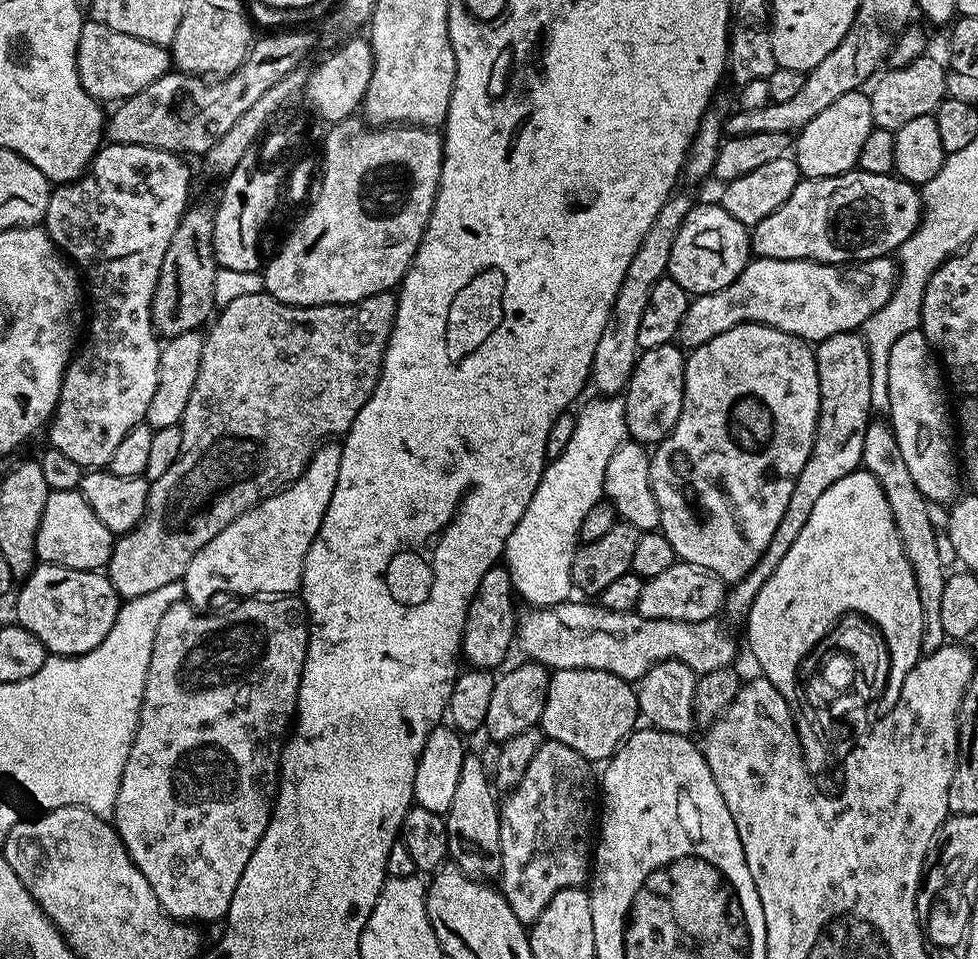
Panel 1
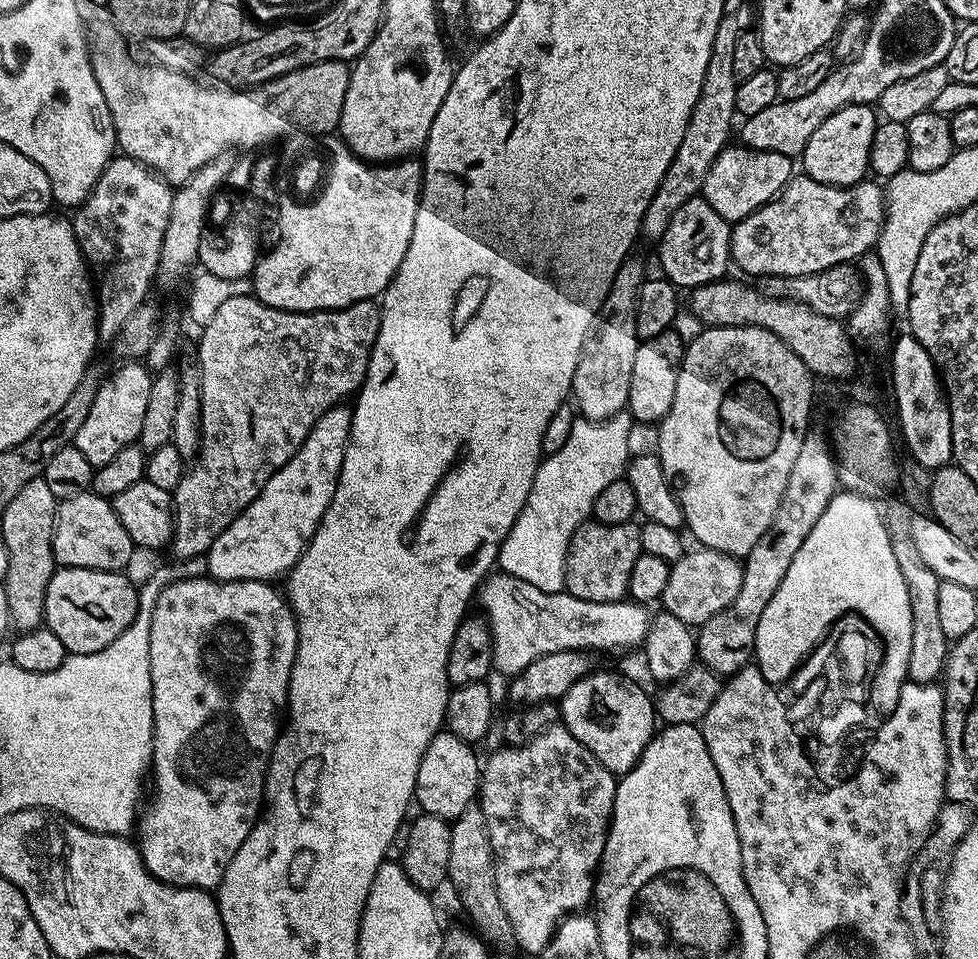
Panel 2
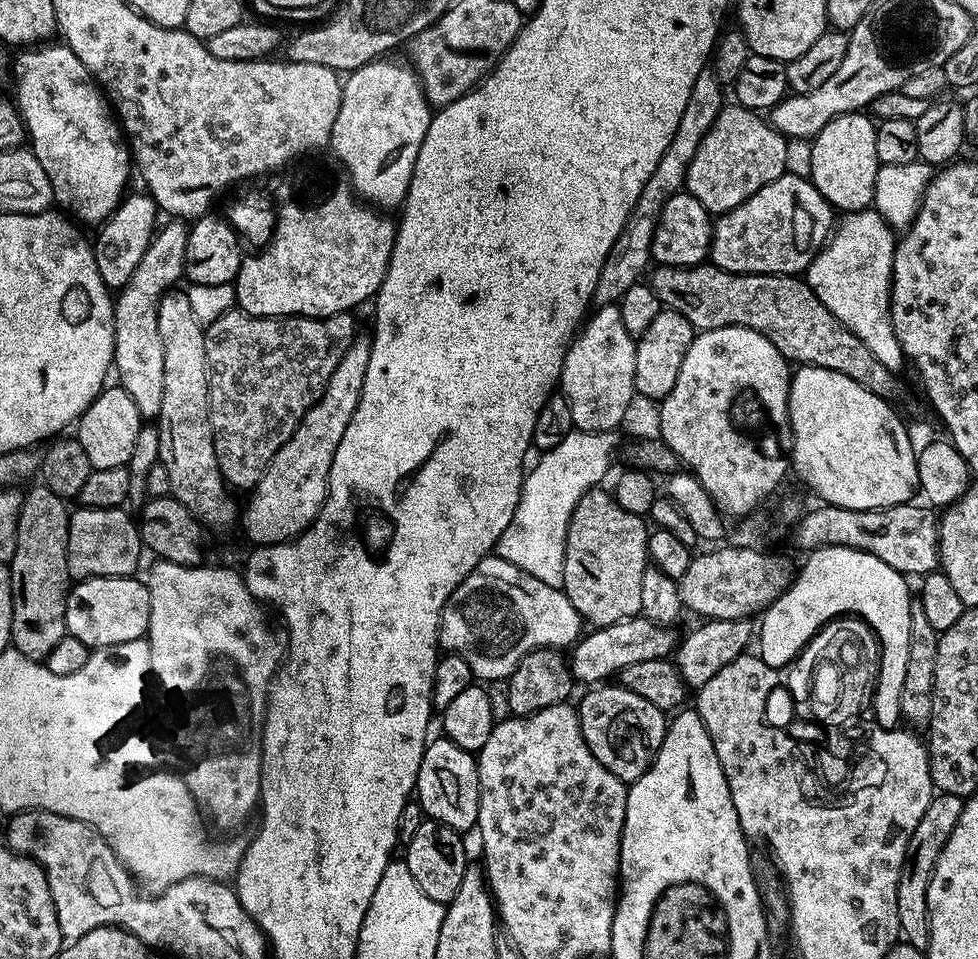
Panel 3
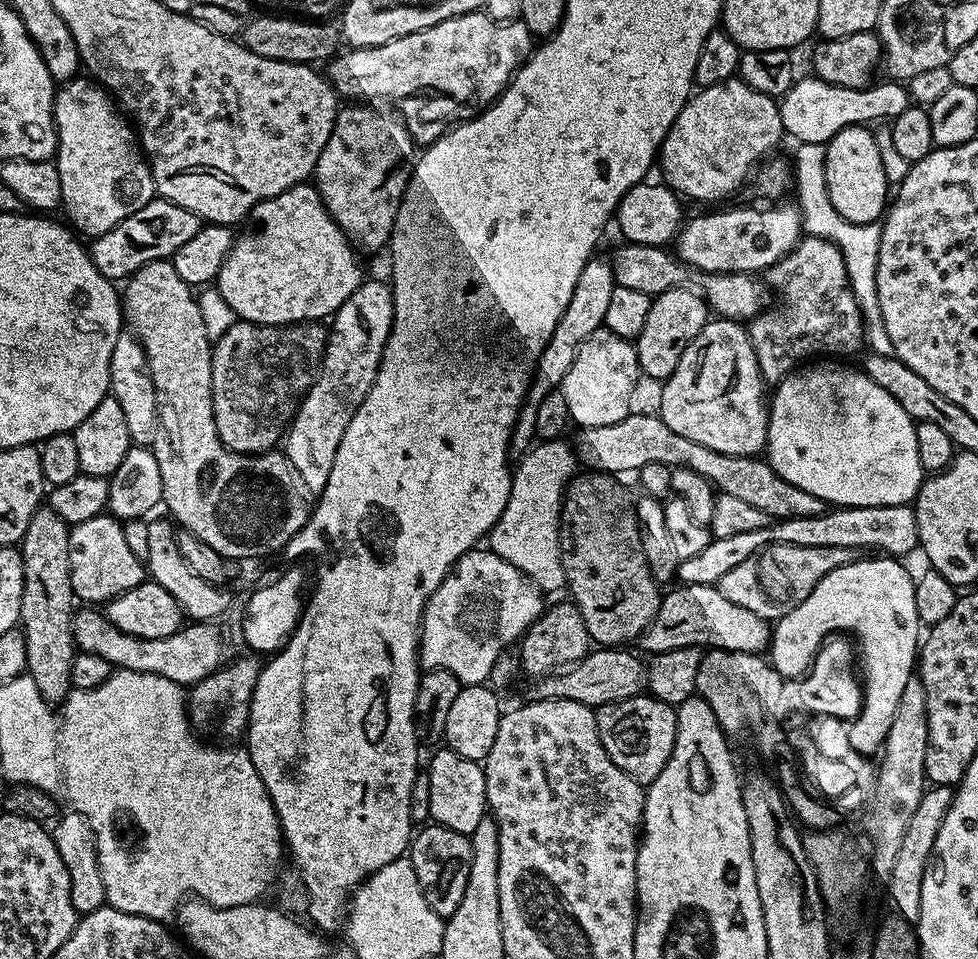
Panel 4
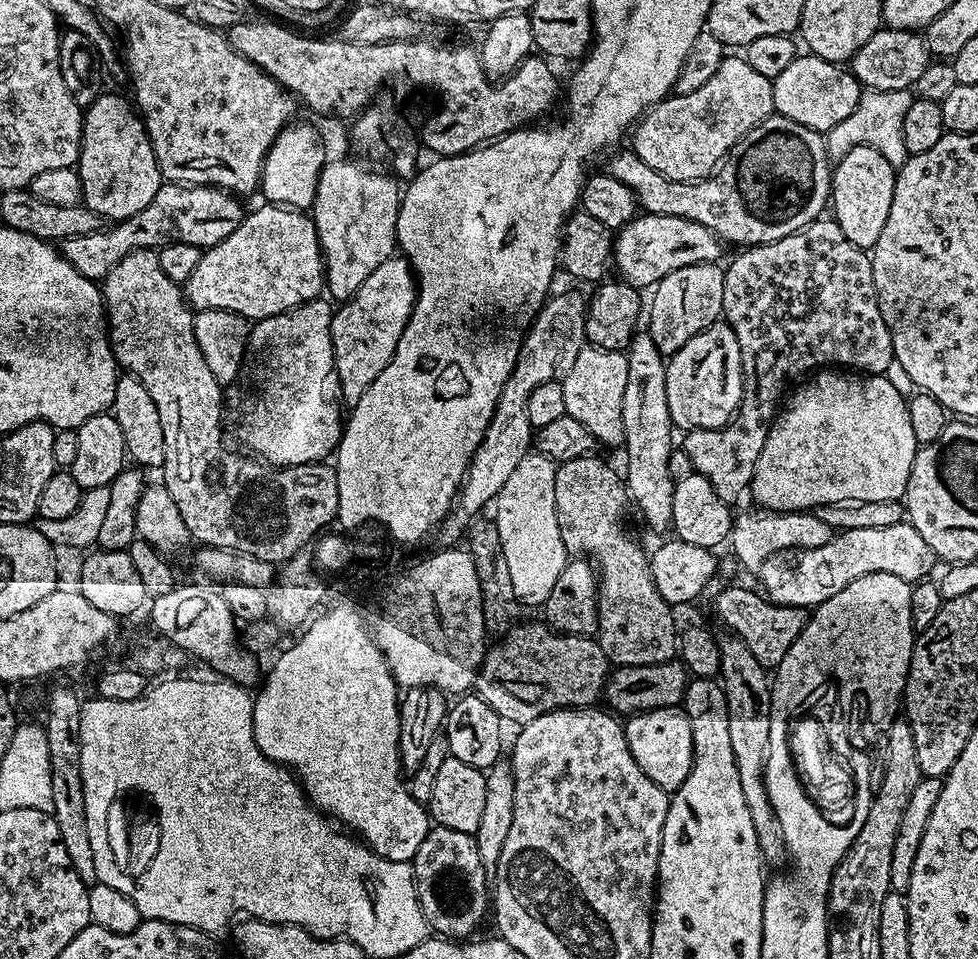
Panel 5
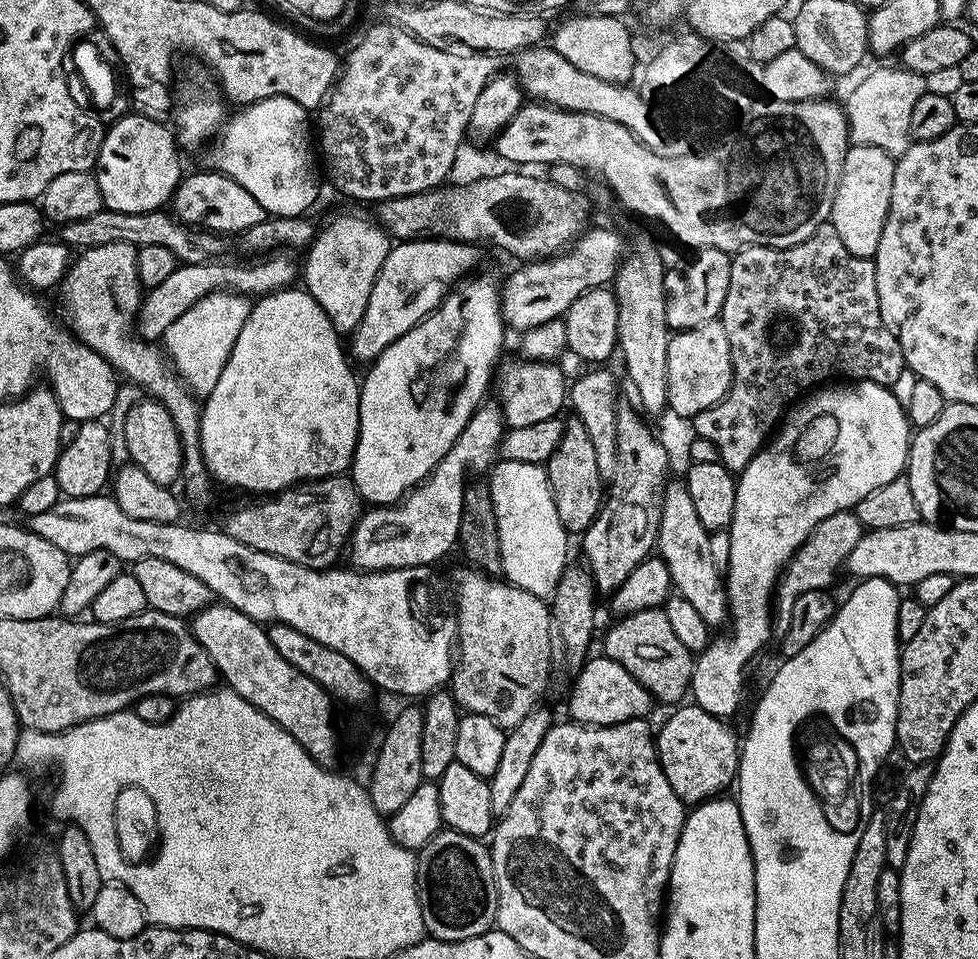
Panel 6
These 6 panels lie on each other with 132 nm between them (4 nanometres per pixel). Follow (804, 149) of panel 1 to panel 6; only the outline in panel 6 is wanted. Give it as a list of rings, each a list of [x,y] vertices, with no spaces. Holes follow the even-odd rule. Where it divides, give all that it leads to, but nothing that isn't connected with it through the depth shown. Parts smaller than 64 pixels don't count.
[[[852,144],[849,147],[838,190],[834,194],[834,206],[830,223],[838,230],[838,238],[850,250],[850,254],[861,258],[875,257],[878,238],[882,238],[882,226],[886,226],[886,214],[890,210],[890,194],[894,190],[896,160],[878,146]]]

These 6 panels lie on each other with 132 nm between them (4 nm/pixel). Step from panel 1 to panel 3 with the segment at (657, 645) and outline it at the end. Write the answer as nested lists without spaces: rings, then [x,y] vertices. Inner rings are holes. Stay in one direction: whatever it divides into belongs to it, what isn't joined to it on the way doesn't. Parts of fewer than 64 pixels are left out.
[[[489,554],[486,558],[482,558],[482,562],[478,562],[478,566],[474,566],[474,570],[470,570],[468,577],[456,587],[454,594],[450,594],[450,598],[445,602],[444,608],[440,612],[440,647],[445,653],[466,658],[466,662],[470,662],[470,670],[477,681],[488,682],[484,680],[500,680],[500,682],[504,682],[511,676],[512,671],[518,666],[521,658],[526,654],[530,654],[536,648],[549,647],[564,650],[575,644],[582,635],[580,627],[582,627],[582,621],[578,610],[574,610],[570,598],[566,598],[563,590],[546,586],[546,582],[538,582],[538,578],[534,578],[530,574],[526,574],[526,570],[522,570],[518,566],[506,562],[506,558]]]

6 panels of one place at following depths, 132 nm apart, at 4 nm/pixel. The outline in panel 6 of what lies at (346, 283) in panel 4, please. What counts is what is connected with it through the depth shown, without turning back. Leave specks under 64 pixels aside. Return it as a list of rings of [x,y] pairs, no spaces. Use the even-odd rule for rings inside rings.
[[[276,250],[263,258],[249,259],[252,260],[249,264],[244,260],[228,260],[229,258],[207,260],[201,264],[180,264],[174,270],[174,274],[169,274],[160,285],[147,289],[146,295],[141,299],[140,312],[136,315],[137,336],[149,342],[159,341],[164,332],[170,330],[170,326],[174,326],[174,322],[178,322],[178,318],[182,318],[182,314],[186,314],[186,310],[190,310],[190,306],[194,306],[194,302],[206,298],[211,292],[240,292],[249,298],[259,298],[268,295],[269,292],[278,292],[282,288],[289,287],[295,281],[292,280],[295,276],[297,279],[298,264],[297,261],[295,264],[288,256],[291,255],[287,251]]]

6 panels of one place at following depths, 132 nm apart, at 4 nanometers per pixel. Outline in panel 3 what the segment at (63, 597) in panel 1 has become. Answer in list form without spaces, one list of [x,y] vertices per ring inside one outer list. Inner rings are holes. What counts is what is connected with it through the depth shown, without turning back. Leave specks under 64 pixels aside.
[[[132,576],[90,578],[71,585],[66,602],[68,635],[78,638],[89,650],[143,640],[148,635],[152,603],[147,583]]]

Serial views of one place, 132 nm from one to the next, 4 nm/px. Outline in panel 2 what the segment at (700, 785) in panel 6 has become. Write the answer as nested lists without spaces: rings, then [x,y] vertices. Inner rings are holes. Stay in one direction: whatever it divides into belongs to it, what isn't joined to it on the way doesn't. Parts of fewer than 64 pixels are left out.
[[[589,672],[574,682],[558,703],[564,727],[614,774],[628,772],[636,765],[658,728],[653,697],[644,693],[642,685],[616,672]]]

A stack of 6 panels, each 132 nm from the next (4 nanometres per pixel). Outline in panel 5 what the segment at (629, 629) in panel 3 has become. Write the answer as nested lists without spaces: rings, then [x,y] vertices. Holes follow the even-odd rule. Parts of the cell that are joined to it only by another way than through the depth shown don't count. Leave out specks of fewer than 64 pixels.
[[[724,586],[716,596],[717,618],[728,627],[725,629],[731,635],[738,636],[742,642],[746,642],[750,654],[758,658],[763,668],[776,669],[782,662],[782,658],[786,658],[786,650],[790,650],[798,634],[802,634],[810,615],[809,609],[774,604],[759,591],[756,593],[748,588],[732,587],[736,586]]]

